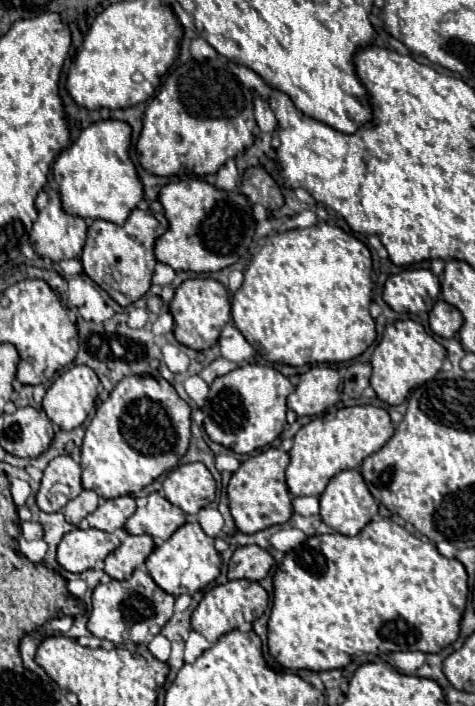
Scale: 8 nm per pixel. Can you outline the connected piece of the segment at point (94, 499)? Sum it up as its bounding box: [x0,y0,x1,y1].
[64,490,100,526]

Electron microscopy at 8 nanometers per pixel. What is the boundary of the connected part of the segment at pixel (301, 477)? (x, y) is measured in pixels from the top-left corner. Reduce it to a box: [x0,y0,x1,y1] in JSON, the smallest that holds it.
[286,406,394,496]

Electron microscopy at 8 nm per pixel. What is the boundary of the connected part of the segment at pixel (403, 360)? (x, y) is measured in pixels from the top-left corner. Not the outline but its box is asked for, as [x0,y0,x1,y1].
[370,320,446,404]

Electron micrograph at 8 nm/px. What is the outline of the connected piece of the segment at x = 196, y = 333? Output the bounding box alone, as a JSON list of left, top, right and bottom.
[170,278,230,350]

